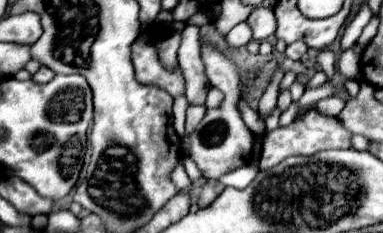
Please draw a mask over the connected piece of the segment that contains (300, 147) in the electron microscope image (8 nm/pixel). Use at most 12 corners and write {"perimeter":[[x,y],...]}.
{"perimeter":[[280,109],[266,115],[260,169],[290,155],[350,149],[352,133],[336,117],[312,109],[278,127]]}

